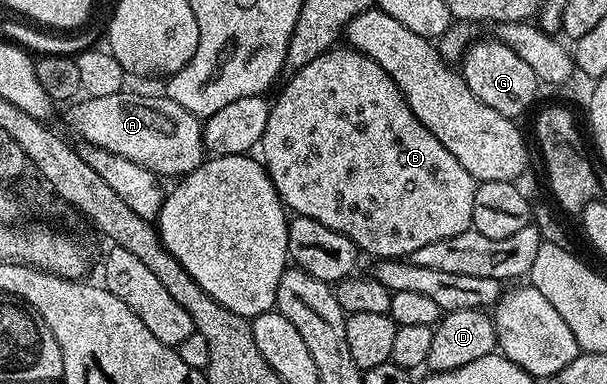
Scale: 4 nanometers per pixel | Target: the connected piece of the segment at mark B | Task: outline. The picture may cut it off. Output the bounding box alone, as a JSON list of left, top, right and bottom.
[259,48,479,260]

